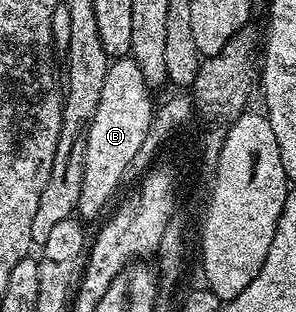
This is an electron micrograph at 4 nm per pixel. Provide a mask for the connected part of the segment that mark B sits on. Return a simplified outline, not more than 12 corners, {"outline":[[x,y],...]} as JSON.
{"outline":[[111,59],[86,130],[77,215],[94,220],[156,107],[134,60]]}

